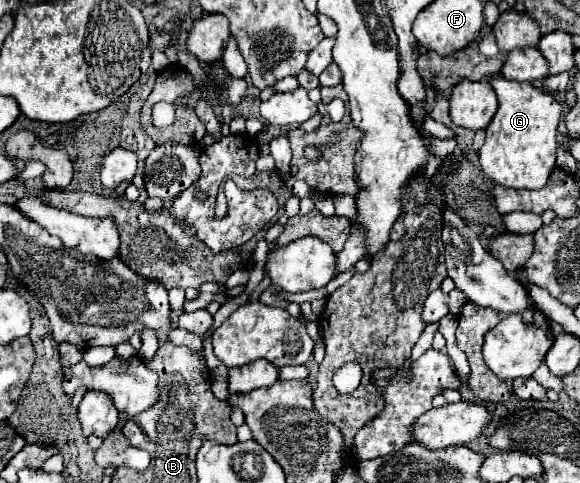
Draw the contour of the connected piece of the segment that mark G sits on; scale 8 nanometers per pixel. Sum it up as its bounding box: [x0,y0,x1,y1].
[478,78,562,190]

